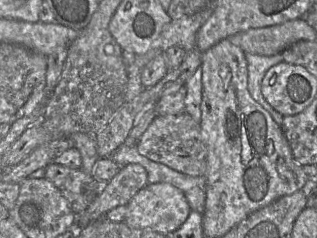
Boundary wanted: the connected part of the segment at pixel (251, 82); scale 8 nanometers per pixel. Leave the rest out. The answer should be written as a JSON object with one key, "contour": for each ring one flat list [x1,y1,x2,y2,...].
{"contour":[[245,54,248,68,248,91,251,97,259,103,274,119,274,121,281,126,283,122,283,115,273,109,265,100,261,92,261,84,263,77,268,69,283,61,280,54,271,56,262,56,257,54]]}

